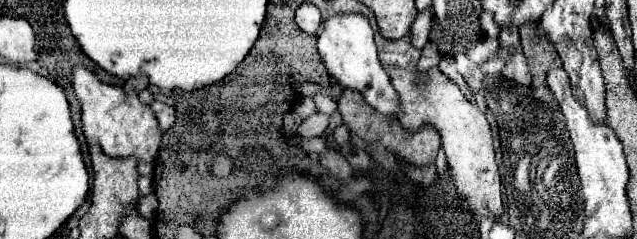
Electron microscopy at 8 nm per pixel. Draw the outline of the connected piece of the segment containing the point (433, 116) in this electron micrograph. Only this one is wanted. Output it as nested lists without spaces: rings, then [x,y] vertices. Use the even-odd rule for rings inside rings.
[[[395,65],[385,67],[391,83],[399,95],[399,109],[397,119],[401,125],[415,133],[421,125],[433,125],[441,133],[441,143],[451,167],[453,175],[461,177],[461,195],[465,199],[465,205],[475,211],[477,221],[491,213],[499,217],[503,213],[501,203],[501,179],[495,163],[495,151],[493,151],[493,135],[489,121],[485,113],[467,101],[467,97],[461,93],[461,89],[447,79],[439,69],[429,71],[417,71],[417,69],[397,69]],[[429,73],[429,81],[425,85],[417,85],[417,77],[425,77]]]

